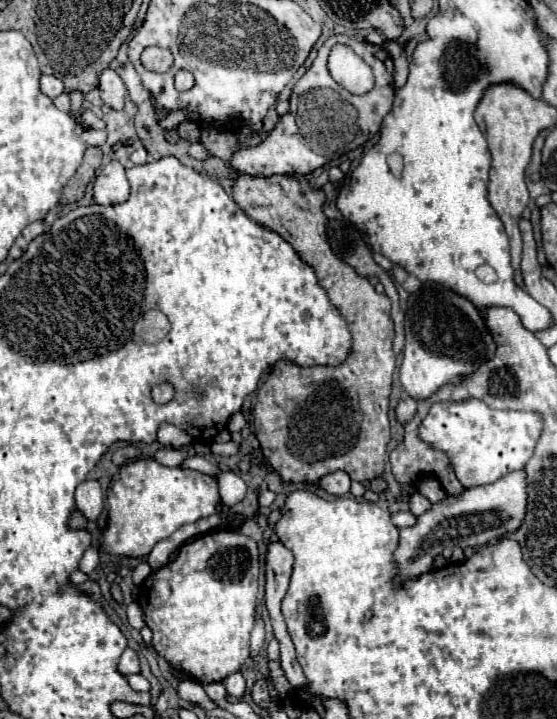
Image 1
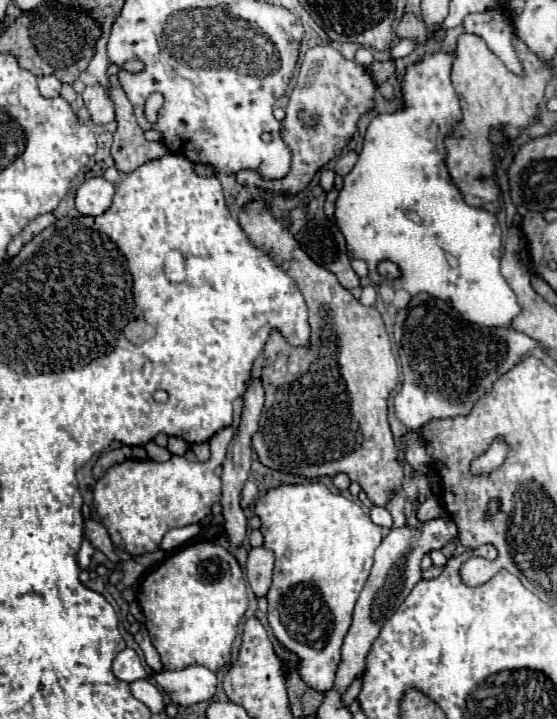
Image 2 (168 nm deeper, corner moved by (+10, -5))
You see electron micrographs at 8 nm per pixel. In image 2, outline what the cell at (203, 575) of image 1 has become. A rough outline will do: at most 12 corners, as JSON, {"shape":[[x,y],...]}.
{"shape":[[214,542],[150,572],[136,600],[166,670],[230,662],[248,608]]}

